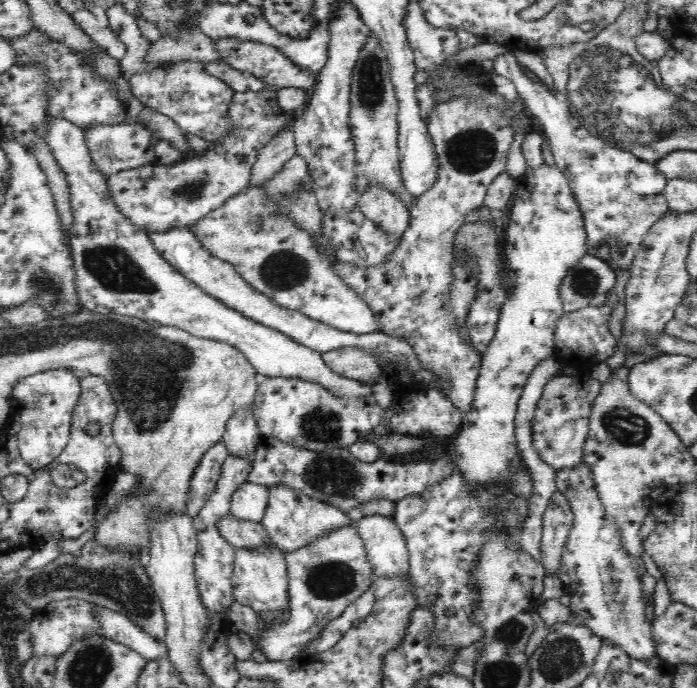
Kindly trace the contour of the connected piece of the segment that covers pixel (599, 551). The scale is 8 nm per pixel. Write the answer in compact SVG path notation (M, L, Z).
M582 462L576 468L560 470L556 472L555 483L557 490L566 496L574 514L573 528L558 574L565 593L571 596L571 612L580 615L583 624L594 635L618 644L632 658L658 657L652 641L652 623L644 615L646 602L638 567L622 546L622 531L616 521L606 517L590 467Z

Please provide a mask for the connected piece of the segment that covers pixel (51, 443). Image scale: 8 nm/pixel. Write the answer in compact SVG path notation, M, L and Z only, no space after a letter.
M50 369L30 376L22 377L13 386L9 404L13 412L20 418L21 428L17 433L18 450L21 457L34 469L41 469L56 460L64 447L68 444L70 436L71 418L74 407L81 394L81 380L68 369Z

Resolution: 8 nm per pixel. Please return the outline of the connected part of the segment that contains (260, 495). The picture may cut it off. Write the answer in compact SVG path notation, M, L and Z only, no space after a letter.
M247 480L234 492L229 514L239 520L261 523L269 506L269 496L269 487Z

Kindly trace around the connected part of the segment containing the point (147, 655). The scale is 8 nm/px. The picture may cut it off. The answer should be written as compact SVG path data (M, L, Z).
M94 604L94 613L100 623L99 634L101 636L134 649L147 662L167 656L165 642L149 636L148 632L140 629L140 626L127 616L96 604Z

